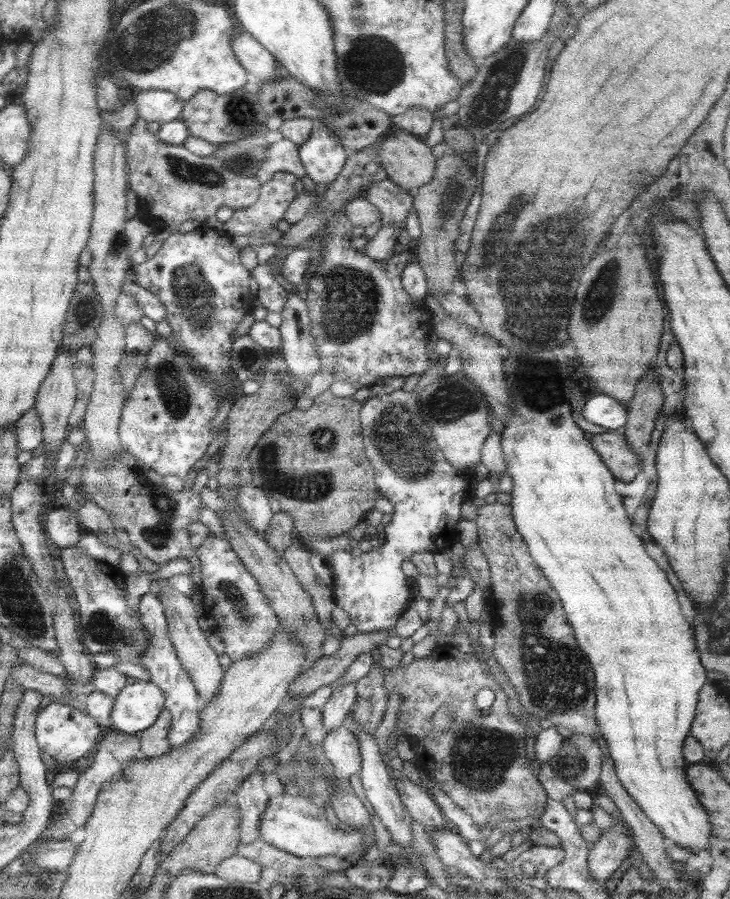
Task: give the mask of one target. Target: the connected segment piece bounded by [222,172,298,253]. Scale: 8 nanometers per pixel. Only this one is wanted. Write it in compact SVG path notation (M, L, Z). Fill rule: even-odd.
M276 172L272 175L272 179L262 183L258 200L255 203L252 203L252 206L248 208L238 209L234 211L232 217L223 222L223 232L225 232L231 238L235 236L246 236L250 238L250 248L254 252L258 252L260 246L264 246L266 241L262 237L254 237L252 232L268 232L268 230L276 229L276 222L284 218L288 206L294 198L297 196L297 190L294 189L294 183L296 182L297 177L293 174L287 172Z

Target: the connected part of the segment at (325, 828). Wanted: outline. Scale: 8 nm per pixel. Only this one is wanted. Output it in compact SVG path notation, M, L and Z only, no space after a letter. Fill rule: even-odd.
M286 793L269 798L268 806L261 817L259 836L270 846L298 858L320 859L330 854L346 858L356 852L363 854L367 848L365 838L357 829L344 832L328 822L323 807L314 804L306 796L290 796Z

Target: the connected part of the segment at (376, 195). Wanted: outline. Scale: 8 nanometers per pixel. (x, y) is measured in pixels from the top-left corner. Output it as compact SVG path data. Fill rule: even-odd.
M388 179L372 182L361 193L380 210L382 225L405 226L406 216L413 207L414 195Z

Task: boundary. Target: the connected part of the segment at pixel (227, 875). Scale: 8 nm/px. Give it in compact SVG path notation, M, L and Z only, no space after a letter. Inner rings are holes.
M234 854L224 858L216 866L214 874L228 881L258 883L258 880L262 878L262 866L254 860Z

